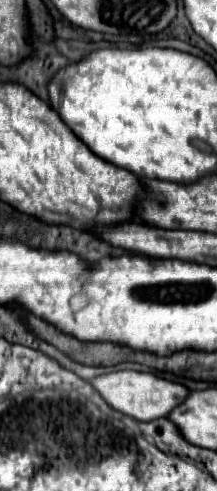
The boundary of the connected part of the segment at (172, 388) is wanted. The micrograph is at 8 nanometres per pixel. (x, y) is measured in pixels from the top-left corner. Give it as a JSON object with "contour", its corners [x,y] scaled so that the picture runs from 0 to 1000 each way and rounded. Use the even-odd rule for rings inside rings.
{"contour":[[[618,754],[507,758],[507,762],[415,774],[415,782],[470,802],[470,811],[525,835],[590,843],[627,855],[664,855],[664,859],[774,847],[783,835],[802,835],[802,827],[820,827],[820,819],[839,819],[839,811],[857,811],[857,802],[876,802],[876,794],[820,778],[783,778],[700,758],[618,758]]]}

